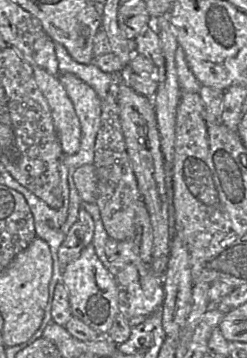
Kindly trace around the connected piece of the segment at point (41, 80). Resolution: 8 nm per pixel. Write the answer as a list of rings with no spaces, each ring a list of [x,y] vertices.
[[[34,67],[33,75],[49,105],[63,154],[75,154],[80,147],[81,127],[65,87],[56,76],[49,74],[42,68]]]

